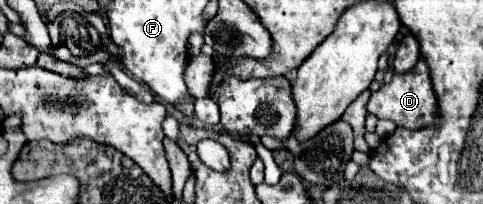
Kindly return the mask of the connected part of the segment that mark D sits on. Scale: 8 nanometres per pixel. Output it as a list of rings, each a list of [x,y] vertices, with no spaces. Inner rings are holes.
[[[420,58],[418,64],[400,74],[394,74],[390,84],[382,84],[382,88],[378,92],[374,92],[366,104],[368,112],[374,114],[376,118],[384,118],[384,120],[392,120],[402,128],[410,128],[410,130],[418,130],[418,128],[426,128],[430,124],[434,124],[436,120],[436,96],[432,90],[432,80],[430,80],[430,72],[426,62]]]

